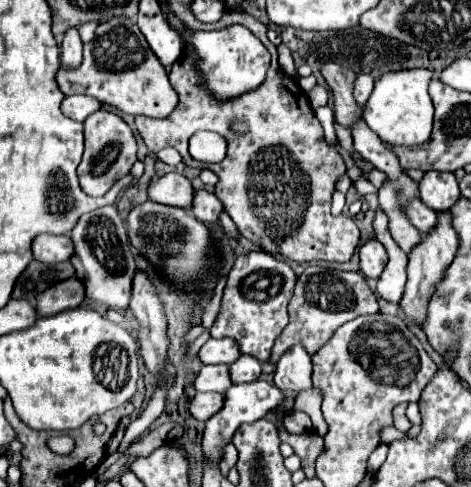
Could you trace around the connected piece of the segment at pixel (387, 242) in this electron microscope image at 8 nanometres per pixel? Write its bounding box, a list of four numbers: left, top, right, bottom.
[374,208,408,304]

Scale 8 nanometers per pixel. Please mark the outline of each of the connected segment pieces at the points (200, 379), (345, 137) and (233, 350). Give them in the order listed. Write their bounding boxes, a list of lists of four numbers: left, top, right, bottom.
[[194,366,232,392],[334,121,357,153],[200,338,240,364]]

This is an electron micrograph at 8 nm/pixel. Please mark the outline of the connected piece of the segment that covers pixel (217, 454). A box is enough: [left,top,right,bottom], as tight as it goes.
[202,380,286,462]

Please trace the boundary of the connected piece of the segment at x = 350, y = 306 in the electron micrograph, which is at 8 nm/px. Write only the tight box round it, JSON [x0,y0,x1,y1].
[270,264,378,362]

